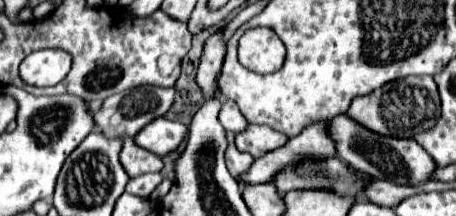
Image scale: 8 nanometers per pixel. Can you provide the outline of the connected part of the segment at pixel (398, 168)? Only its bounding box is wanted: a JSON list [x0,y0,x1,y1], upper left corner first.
[326,114,436,184]

